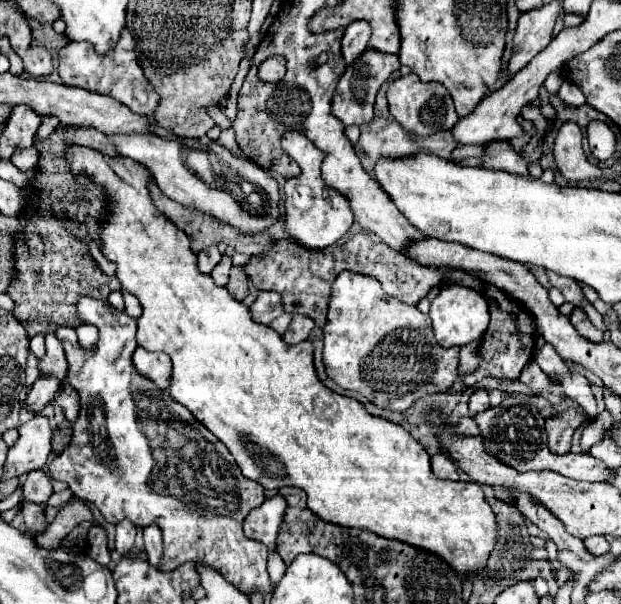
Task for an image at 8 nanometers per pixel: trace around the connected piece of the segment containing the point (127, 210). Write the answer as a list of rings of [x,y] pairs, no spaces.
[[[68,144],[66,146],[66,162],[70,166],[72,176],[86,176],[94,186],[100,188],[100,192],[106,198],[106,216],[98,222],[98,238],[100,238],[100,250],[104,254],[104,258],[112,264],[116,264],[116,278],[120,280],[122,288],[128,290],[130,294],[134,294],[140,300],[142,306],[142,316],[138,318],[138,346],[146,348],[146,350],[156,350],[156,352],[166,352],[172,360],[172,376],[170,376],[170,396],[180,402],[182,406],[186,406],[192,416],[204,424],[234,456],[234,460],[238,462],[242,474],[250,480],[256,480],[260,486],[264,486],[266,490],[280,490],[284,486],[296,486],[302,488],[308,494],[308,504],[310,510],[314,510],[314,514],[318,514],[324,522],[334,522],[340,526],[350,526],[350,528],[364,528],[364,530],[374,530],[374,534],[382,534],[384,538],[394,538],[394,540],[402,540],[402,542],[410,542],[412,546],[422,546],[422,550],[434,550],[434,554],[440,554],[442,558],[446,558],[450,562],[450,566],[454,566],[454,570],[458,574],[474,574],[478,572],[484,564],[486,558],[490,556],[490,550],[494,548],[494,538],[496,538],[496,520],[494,520],[494,512],[490,510],[488,502],[484,500],[484,492],[480,488],[480,484],[474,482],[450,482],[450,480],[440,480],[436,478],[436,474],[430,468],[430,456],[426,452],[426,448],[414,440],[400,424],[394,424],[390,420],[372,416],[364,404],[360,404],[358,400],[352,400],[348,396],[340,396],[332,390],[328,390],[314,368],[314,346],[306,340],[300,342],[296,346],[290,346],[284,342],[284,338],[270,326],[256,322],[250,316],[250,308],[238,300],[234,300],[228,290],[224,286],[218,286],[210,274],[202,274],[198,270],[198,256],[196,252],[190,248],[190,238],[188,234],[182,234],[182,230],[178,226],[174,226],[156,206],[150,194],[150,182],[152,182],[152,174],[148,172],[146,166],[138,164],[136,160],[130,160],[126,156],[108,156],[102,154],[94,148],[86,148],[86,146],[78,146],[78,144]]]

